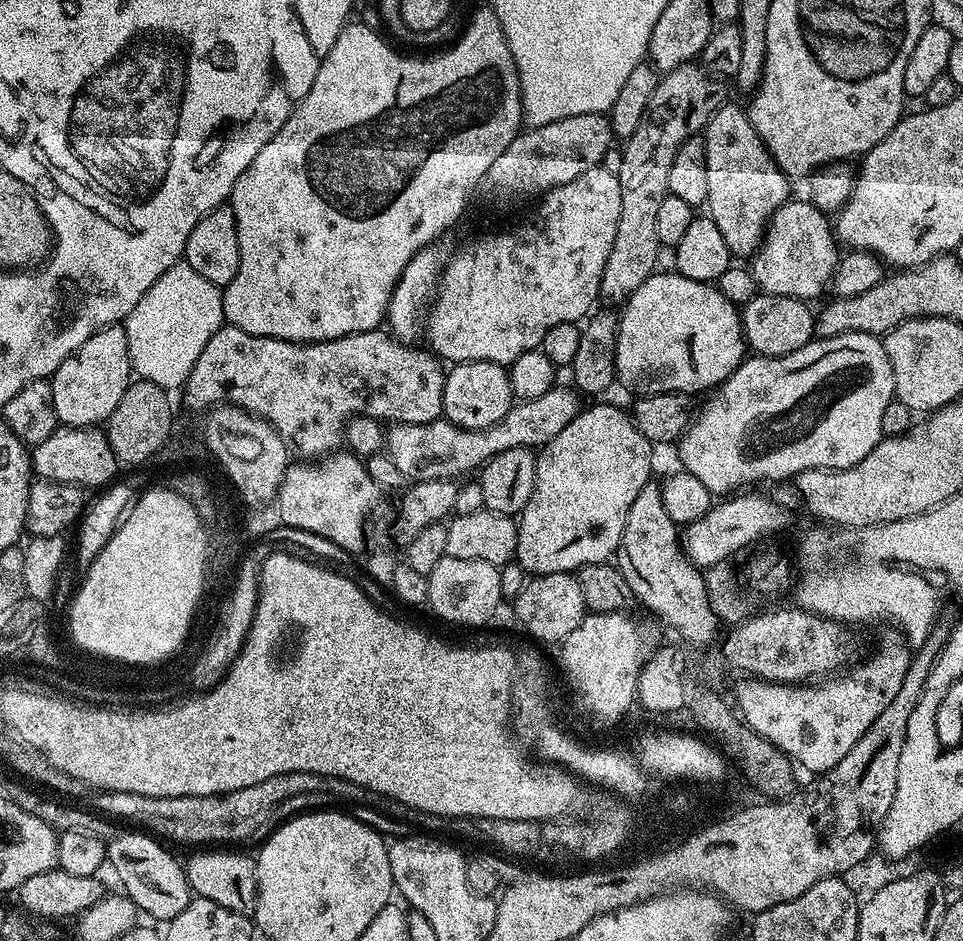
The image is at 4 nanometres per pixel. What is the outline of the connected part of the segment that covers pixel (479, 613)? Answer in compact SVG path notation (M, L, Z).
M444 556L428 577L427 607L433 608L452 624L484 624L502 604L499 588L500 568L490 562Z

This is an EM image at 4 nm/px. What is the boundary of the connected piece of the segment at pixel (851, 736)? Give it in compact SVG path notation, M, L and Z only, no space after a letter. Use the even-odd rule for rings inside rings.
M888 631L892 632L881 638L876 653L869 660L862 661L857 668L849 667L843 674L825 679L815 686L771 682L744 682L748 684L738 685L734 704L739 715L758 734L762 734L762 738L766 738L778 750L785 752L788 759L801 769L804 767L806 771L812 772L811 774L829 772L831 768L838 766L838 762L842 762L842 758L846 758L846 754L850 754L850 746L854 746L854 742L858 742L858 738L862 738L862 734L870 730L870 724L878 718L878 714L882 714L882 710L886 710L886 706L894 702L898 686L902 686L906 678L906 670L913 657L910 645L899 631Z

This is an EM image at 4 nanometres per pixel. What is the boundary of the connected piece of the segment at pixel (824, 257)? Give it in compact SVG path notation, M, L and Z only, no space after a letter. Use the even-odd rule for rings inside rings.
M789 199L772 215L764 233L762 246L757 248L750 260L750 271L760 290L769 296L794 296L805 302L812 302L815 296L820 296L832 283L842 252L838 247L833 225L822 210L818 210L807 199Z

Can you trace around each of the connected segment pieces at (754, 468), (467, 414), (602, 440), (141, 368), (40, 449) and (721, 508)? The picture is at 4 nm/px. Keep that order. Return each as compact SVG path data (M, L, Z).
M851 332L825 340L813 338L801 349L794 350L794 354L785 356L749 355L734 370L734 374L730 374L730 378L707 397L709 400L705 402L704 409L701 412L699 409L695 413L687 432L680 437L678 449L680 448L680 460L684 463L681 464L683 471L694 474L694 478L698 478L698 482L702 482L702 486L706 486L706 490L710 493L732 494L745 486L756 486L759 480L784 480L787 476L788 479L795 478L799 472L805 472L811 468L849 468L862 462L862 458L866 458L866 454L870 454L870 450L874 450L874 446L878 446L878 442L885 435L882 414L886 414L886 406L890 406L895 394L894 370L890 366L890 358L884 349L883 339L879 336Z
M494 362L453 363L444 377L442 416L454 426L466 430L482 430L494 426L512 409L514 397L508 368Z
M612 404L585 407L549 444L539 449L536 457L534 494L518 517L518 546L514 557L525 573L545 576L555 572L575 573L587 564L602 564L617 555L626 514L642 486L650 483L652 472L651 440L638 430L631 415Z
M186 262L170 266L170 270L166 270L166 274L162 274L162 278L158 278L158 282L154 282L146 294L142 294L138 306L134 306L127 320L123 321L133 373L139 379L154 382L165 390L183 389L190 378L190 370L194 370L194 362L198 362L198 354L202 354L206 342L214 338L224 323L224 294L221 285L206 282L206 278L202 278L202 274L198 274L198 270Z
M57 427L46 442L35 445L30 452L33 473L41 480L53 480L59 484L74 484L81 490L103 489L117 479L118 465L114 450L110 450L107 435L99 427Z
M744 490L721 500L724 500L721 504L720 501L713 503L712 509L701 520L685 524L682 528L680 546L689 562L701 570L723 565L728 562L724 560L730 559L735 552L758 543L771 532L782 531L792 520L791 514L778 501L767 500L759 496L756 490Z

